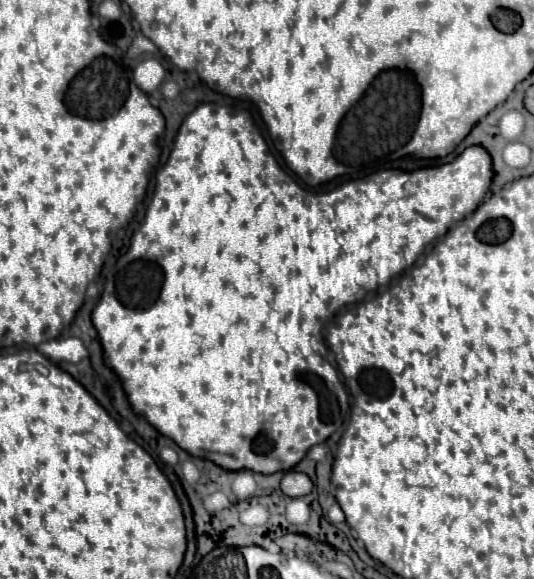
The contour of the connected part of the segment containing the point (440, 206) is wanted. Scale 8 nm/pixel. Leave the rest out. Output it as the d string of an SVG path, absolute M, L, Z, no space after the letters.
M202 104L182 122L170 158L156 174L156 190L146 210L146 220L132 236L130 250L116 264L114 288L106 288L92 310L92 324L98 330L104 360L120 378L132 410L146 418L162 436L174 440L190 456L210 460L224 470L252 470L258 474L288 472L314 444L326 442L342 426L350 410L348 394L340 376L328 362L328 350L322 340L324 322L340 308L364 300L366 294L374 292L378 286L386 286L392 278L400 276L402 270L410 268L432 240L444 236L454 222L462 220L480 204L488 192L490 180L492 162L488 152L480 146L470 146L454 162L440 168L422 168L414 172L384 170L364 180L346 182L328 192L308 192L278 166L248 112Z

